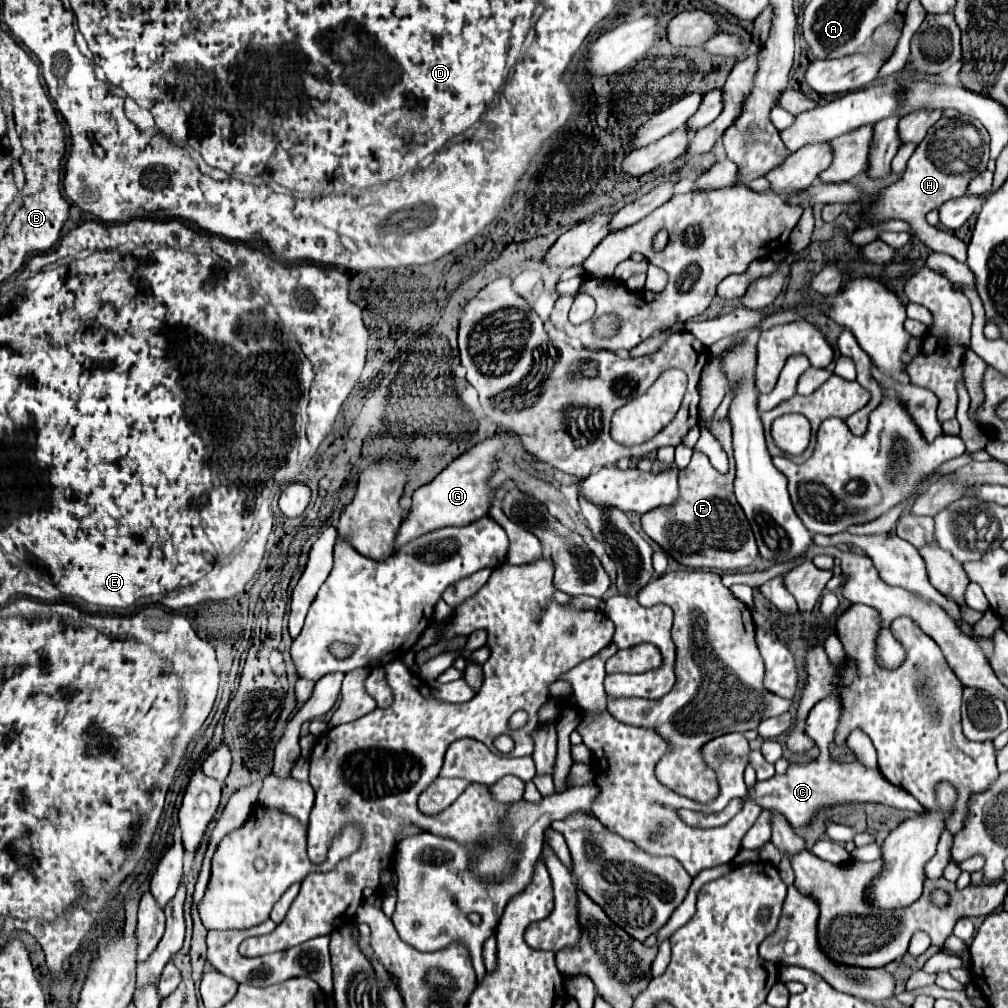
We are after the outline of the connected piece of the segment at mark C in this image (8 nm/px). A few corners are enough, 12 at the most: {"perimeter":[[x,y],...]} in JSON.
{"perimeter":[[855,758],[791,764],[749,788],[795,828],[839,802],[919,814],[909,792]]}

